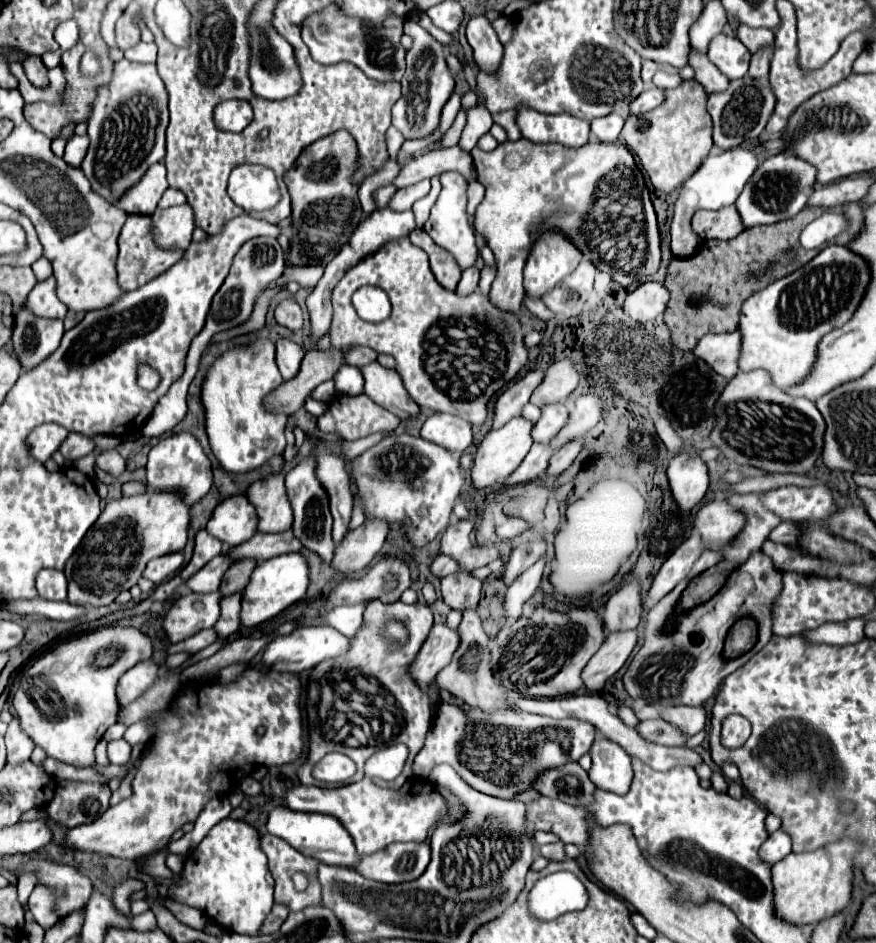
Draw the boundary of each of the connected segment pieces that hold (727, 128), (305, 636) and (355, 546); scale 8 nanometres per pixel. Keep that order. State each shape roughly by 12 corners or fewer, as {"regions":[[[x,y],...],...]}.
{"regions":[[[731,80],[707,94],[713,144],[757,138],[773,114],[767,80]],[[331,626],[277,636],[263,664],[303,672],[349,652]],[[365,522],[335,548],[331,568],[365,570],[389,526]]]}

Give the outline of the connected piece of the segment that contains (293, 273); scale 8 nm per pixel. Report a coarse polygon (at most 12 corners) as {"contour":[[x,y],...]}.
{"contour":[[323,266],[286,268],[266,289],[289,280],[313,288],[323,276]]}

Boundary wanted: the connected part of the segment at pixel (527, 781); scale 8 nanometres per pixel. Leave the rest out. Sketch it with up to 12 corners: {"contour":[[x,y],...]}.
{"contour":[[443,702],[414,759],[513,798],[577,762],[595,728]]}

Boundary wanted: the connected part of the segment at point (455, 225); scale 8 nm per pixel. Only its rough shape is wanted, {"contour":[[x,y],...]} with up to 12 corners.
{"contour":[[441,174],[441,194],[425,222],[461,270],[479,256],[465,210],[467,180]]}

